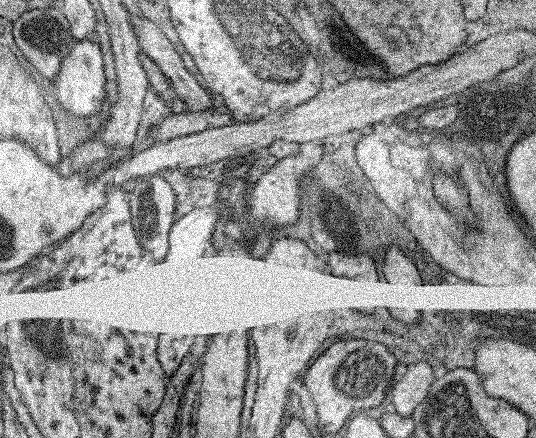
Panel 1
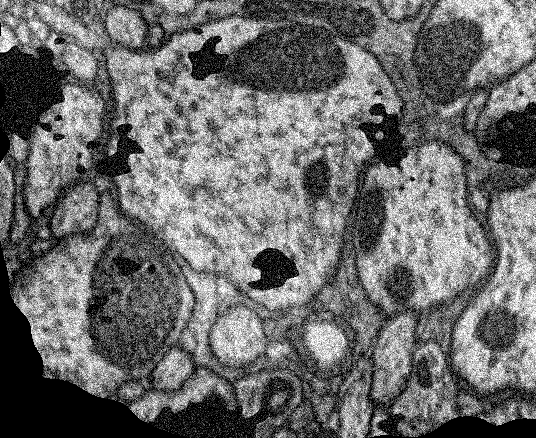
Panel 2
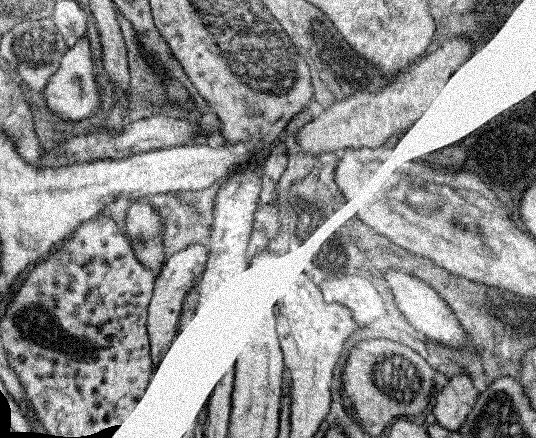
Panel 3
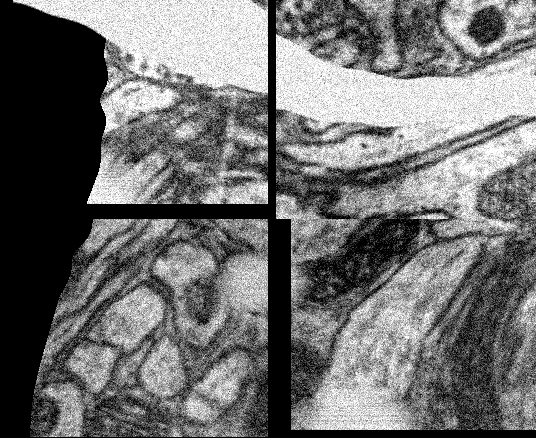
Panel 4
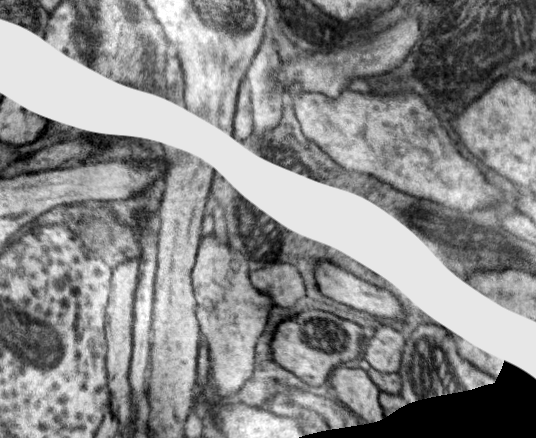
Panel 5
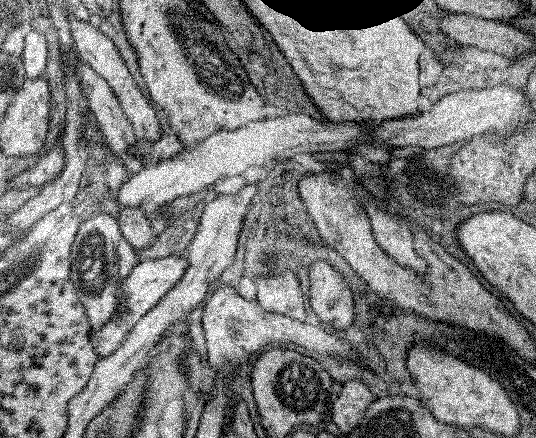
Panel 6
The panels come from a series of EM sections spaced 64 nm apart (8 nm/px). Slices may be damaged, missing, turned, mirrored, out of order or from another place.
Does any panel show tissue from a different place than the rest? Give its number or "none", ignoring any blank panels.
2

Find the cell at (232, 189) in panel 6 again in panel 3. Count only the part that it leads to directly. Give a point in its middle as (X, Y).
(274, 168)

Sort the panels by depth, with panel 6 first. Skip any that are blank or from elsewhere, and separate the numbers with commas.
6, 1, 3, 5, 4

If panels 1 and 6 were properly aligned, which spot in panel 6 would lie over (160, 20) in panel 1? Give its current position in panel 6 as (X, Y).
(107, 27)

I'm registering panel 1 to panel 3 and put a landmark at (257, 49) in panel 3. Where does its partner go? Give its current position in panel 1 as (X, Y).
(271, 44)

